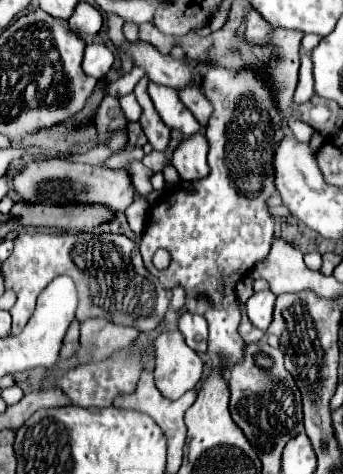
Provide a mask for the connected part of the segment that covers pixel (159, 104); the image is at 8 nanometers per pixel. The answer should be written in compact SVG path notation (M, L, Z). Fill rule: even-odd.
M149 83L149 95L155 103L155 109L163 123L169 129L179 129L185 137L197 133L201 127L197 119L191 115L191 111L179 101L179 95L175 89L167 89L163 85Z

